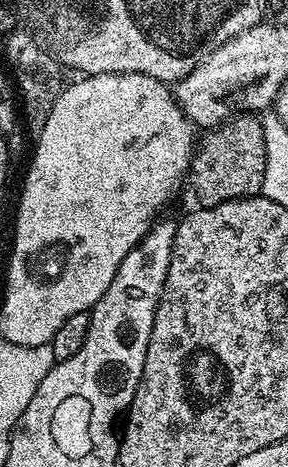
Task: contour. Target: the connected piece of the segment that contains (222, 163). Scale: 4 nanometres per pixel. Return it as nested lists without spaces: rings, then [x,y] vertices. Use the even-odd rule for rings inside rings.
[[[240,113],[223,121],[201,138],[190,159],[188,189],[194,192],[197,204],[211,209],[220,203],[228,203],[245,197],[256,197],[262,192],[264,167],[266,166],[266,144],[262,117]]]

